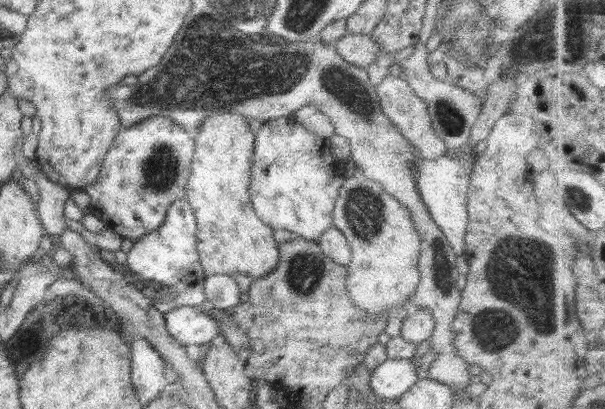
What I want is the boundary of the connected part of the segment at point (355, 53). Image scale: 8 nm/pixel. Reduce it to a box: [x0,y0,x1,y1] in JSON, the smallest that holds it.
[333,34,383,68]

